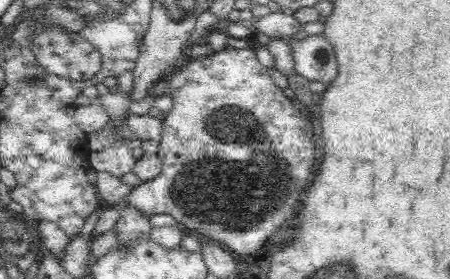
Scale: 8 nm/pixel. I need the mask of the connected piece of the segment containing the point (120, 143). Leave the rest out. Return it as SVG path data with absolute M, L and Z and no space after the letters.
M116 140L110 148L89 156L91 168L97 172L107 172L118 179L132 171L135 162L130 140Z

